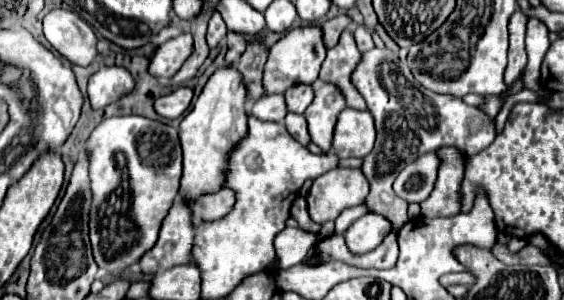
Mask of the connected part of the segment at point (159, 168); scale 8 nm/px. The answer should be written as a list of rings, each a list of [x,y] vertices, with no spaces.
[[[144,116],[102,120],[84,146],[90,156],[90,242],[100,268],[120,274],[138,262],[156,240],[182,176],[182,148],[178,130]]]

